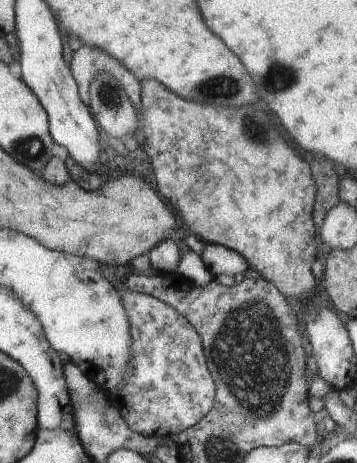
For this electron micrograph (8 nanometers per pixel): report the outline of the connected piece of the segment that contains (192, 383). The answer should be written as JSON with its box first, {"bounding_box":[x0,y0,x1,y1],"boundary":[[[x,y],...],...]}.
{"bounding_box":[112,290,215,438],"boundary":[[[130,290],[121,298],[130,321],[132,357],[127,377],[112,397],[112,403],[120,412],[124,423],[144,437],[169,438],[196,425],[212,409],[215,400],[215,383],[210,375],[202,339],[190,322],[167,303]]]}

